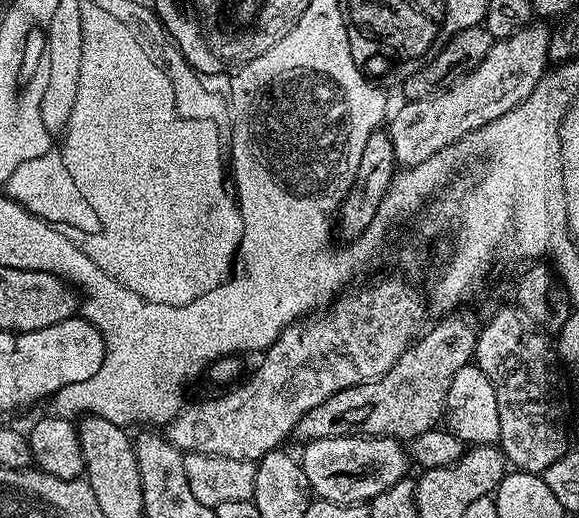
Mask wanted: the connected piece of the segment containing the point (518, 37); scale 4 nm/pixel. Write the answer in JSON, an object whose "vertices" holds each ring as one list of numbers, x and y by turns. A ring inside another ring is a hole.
{"vertices":[[529,24,518,33,508,38,493,41,490,52,483,58,482,63,471,72,457,79,452,85,445,87,437,95,424,97,418,101,405,101,403,107,395,114,388,131,397,163,404,168,424,163,438,151,453,147,456,141,463,141,476,130,480,130,488,123,492,123,498,116,512,111,518,103,528,98,530,92,538,84,538,80,547,73,550,59,548,57,550,30,547,25,536,26]]}

